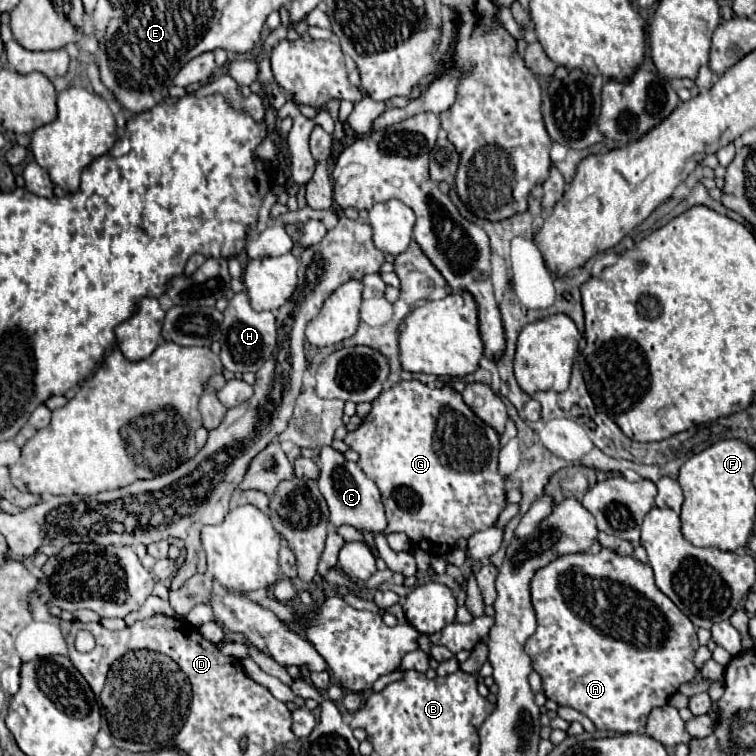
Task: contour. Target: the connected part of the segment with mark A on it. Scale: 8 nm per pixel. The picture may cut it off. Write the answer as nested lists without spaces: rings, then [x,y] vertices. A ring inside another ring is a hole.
[[[601,549],[597,555],[591,553],[573,553],[573,555],[563,555],[551,561],[549,565],[541,567],[533,581],[531,581],[531,597],[533,597],[533,607],[537,613],[537,631],[535,635],[527,641],[525,651],[531,657],[533,669],[541,675],[543,679],[543,693],[547,699],[553,699],[559,705],[567,705],[577,709],[579,713],[587,715],[593,725],[599,731],[617,731],[617,733],[643,733],[645,731],[645,721],[651,709],[661,707],[667,703],[667,699],[679,689],[681,683],[689,683],[697,677],[697,667],[693,665],[695,651],[699,647],[697,633],[693,623],[677,609],[677,605],[663,593],[659,593],[659,587],[655,585],[651,565],[639,563],[633,557],[621,557],[609,549]]]

